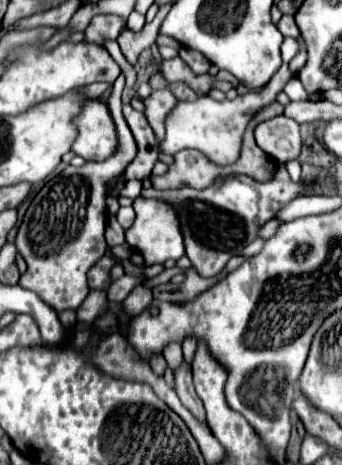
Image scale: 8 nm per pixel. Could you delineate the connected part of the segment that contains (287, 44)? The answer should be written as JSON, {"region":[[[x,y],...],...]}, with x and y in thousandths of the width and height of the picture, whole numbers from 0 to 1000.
{"region":[[[839,80],[839,84],[827,88],[827,97],[822,97],[822,118],[827,118],[827,131],[833,131],[833,135],[845,135],[845,131],[863,123],[868,105],[874,105],[868,88],[863,88],[863,84],[851,84],[851,80]]]}

